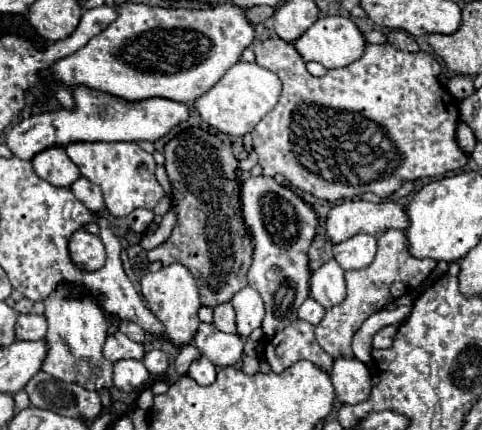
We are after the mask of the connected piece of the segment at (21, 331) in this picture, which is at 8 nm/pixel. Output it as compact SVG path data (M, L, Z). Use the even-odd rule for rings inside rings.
M20 314L16 322L16 336L20 340L42 340L48 330L48 320L42 314Z

